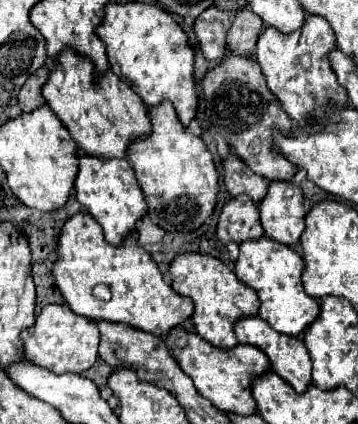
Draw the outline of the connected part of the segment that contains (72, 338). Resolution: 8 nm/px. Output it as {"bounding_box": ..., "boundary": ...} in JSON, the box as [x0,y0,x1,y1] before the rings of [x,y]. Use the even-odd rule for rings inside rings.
{"bounding_box":[21,304,99,374],"boundary":[[[49,304],[41,310],[33,328],[25,328],[25,332],[21,332],[21,342],[25,360],[41,368],[47,368],[55,374],[65,374],[65,372],[83,374],[93,366],[93,360],[97,358],[99,330],[93,320],[75,314],[67,306]]]}

